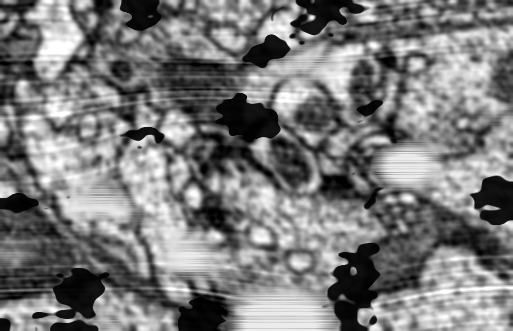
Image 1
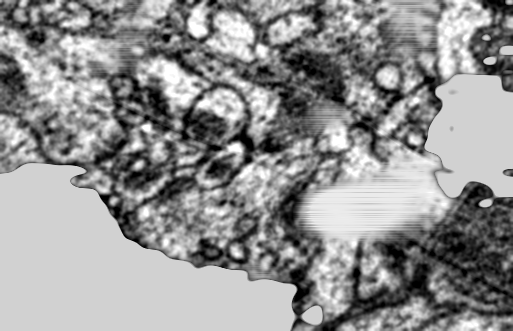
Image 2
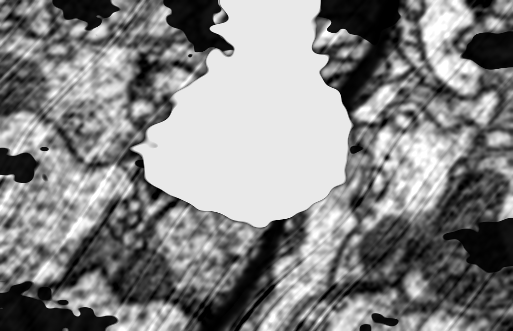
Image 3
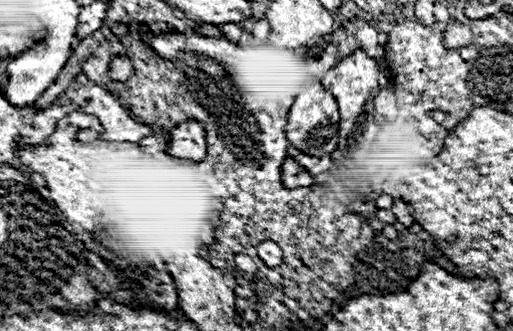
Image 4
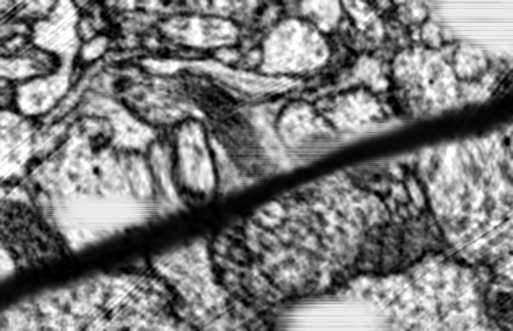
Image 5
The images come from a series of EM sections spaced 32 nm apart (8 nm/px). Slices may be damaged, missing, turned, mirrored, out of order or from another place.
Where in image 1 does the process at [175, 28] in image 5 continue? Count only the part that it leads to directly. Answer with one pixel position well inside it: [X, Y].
[235, 42]

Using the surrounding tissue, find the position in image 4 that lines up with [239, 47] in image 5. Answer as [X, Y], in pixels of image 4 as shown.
[244, 20]

